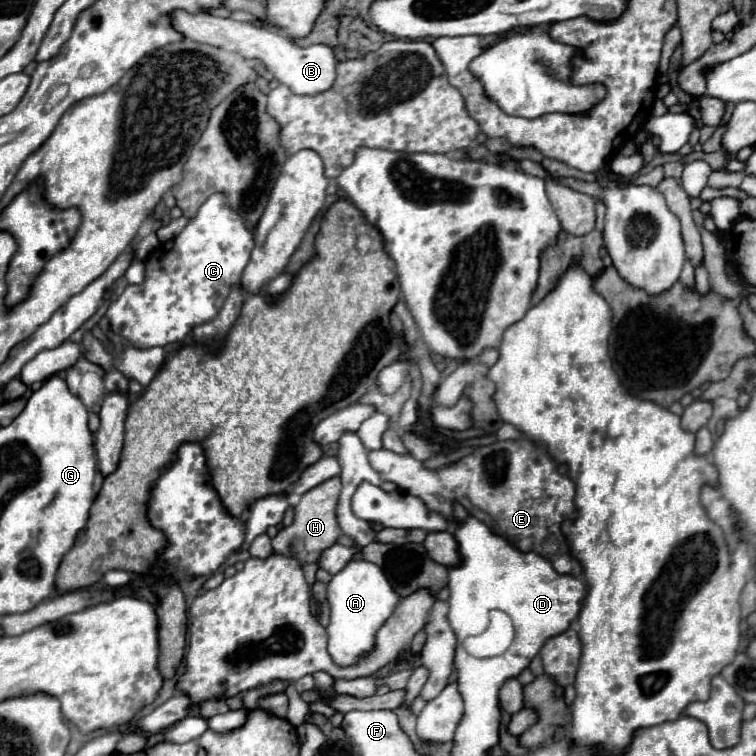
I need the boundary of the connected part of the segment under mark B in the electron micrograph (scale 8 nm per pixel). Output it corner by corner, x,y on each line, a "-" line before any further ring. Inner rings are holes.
175,11
171,15
171,25
185,37
197,43
213,45
225,51
239,53
245,59
259,59
273,77
287,85
293,93
297,95
317,95
325,93
333,87
335,77
337,77
337,57
329,45
309,45
309,47
299,47
295,45
289,37
281,35
279,31
273,31
269,27
255,27
251,23
241,23
233,19
221,19
213,17
211,13
185,13
185,11

